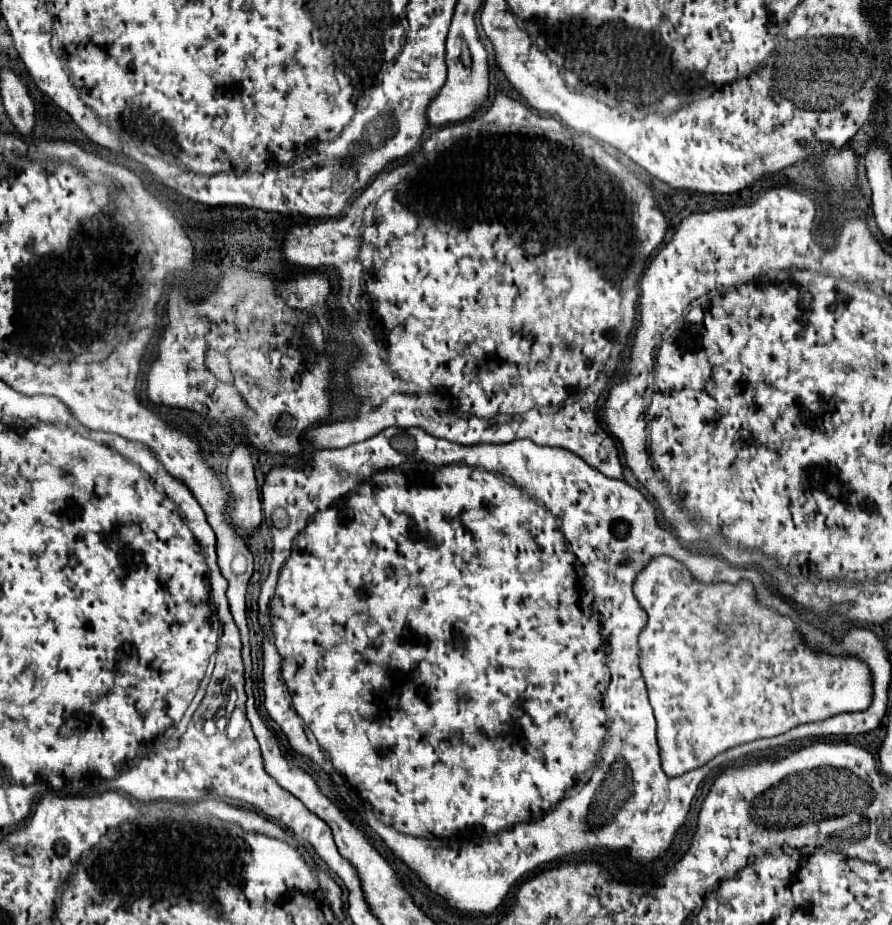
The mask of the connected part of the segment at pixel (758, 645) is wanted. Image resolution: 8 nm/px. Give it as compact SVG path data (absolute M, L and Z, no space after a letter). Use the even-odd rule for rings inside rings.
M656 557L650 561L650 565L638 573L636 581L634 581L634 595L640 603L640 607L648 613L648 625L642 631L638 643L640 643L640 659L642 659L642 675L646 679L648 685L648 695L650 695L650 705L654 709L656 721L658 721L658 745L660 745L660 755L662 755L662 769L666 771L666 775L674 777L674 775L682 775L688 773L692 769L698 769L702 765L706 765L710 759L714 759L716 755L756 741L756 739L764 739L764 737L778 737L798 725L804 723L814 723L814 721L824 721L828 717L834 717L838 713L852 713L852 711L862 711L870 705L872 699L872 687L870 687L870 671L868 667L852 657L830 657L830 655L814 655L806 643L802 641L802 637L796 633L794 623L788 617L780 617L770 609L764 609L756 603L754 597L754 587L752 583L742 580L742 583L736 585L728 585L728 583L716 583L716 585L702 585L698 581L692 579L692 575L688 573L688 569L678 563L676 559L670 557ZM672 571L680 571L680 575L674 577Z

